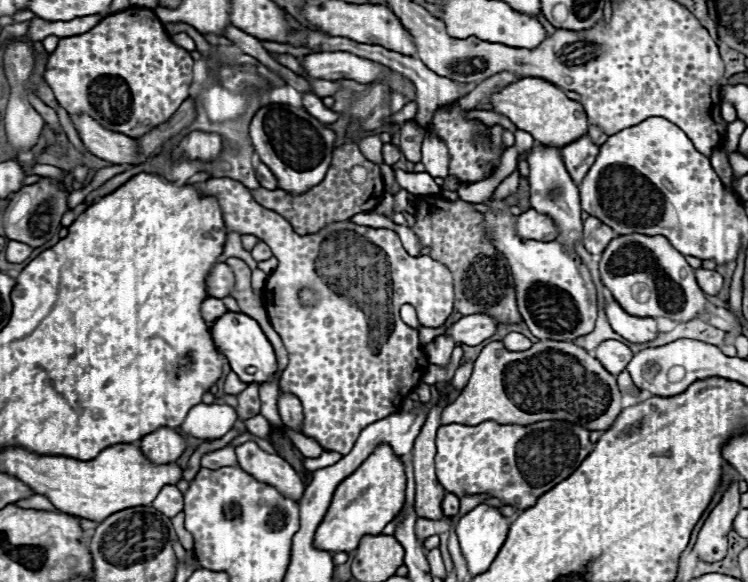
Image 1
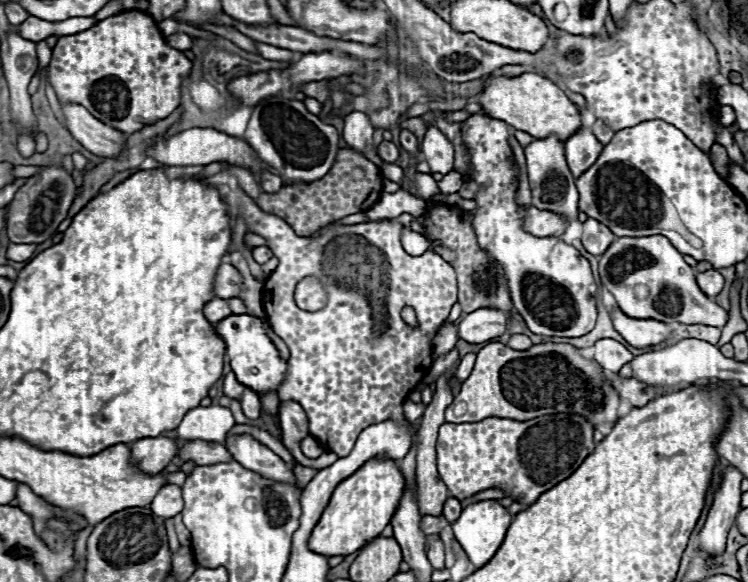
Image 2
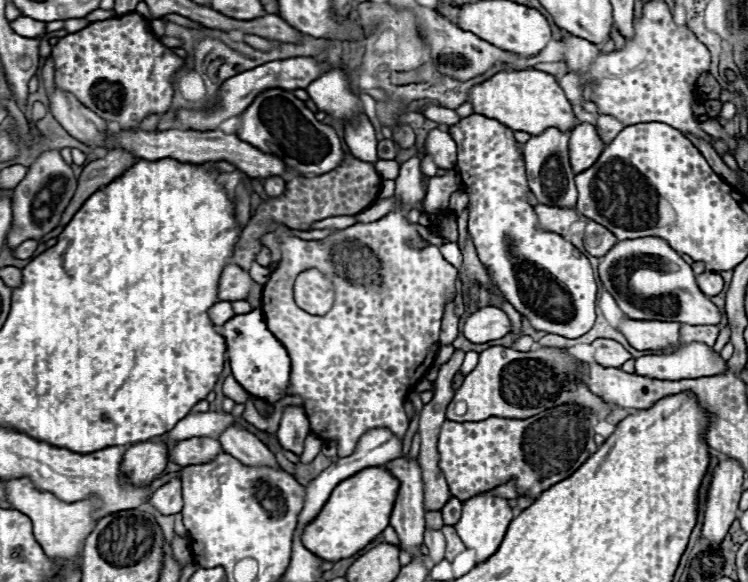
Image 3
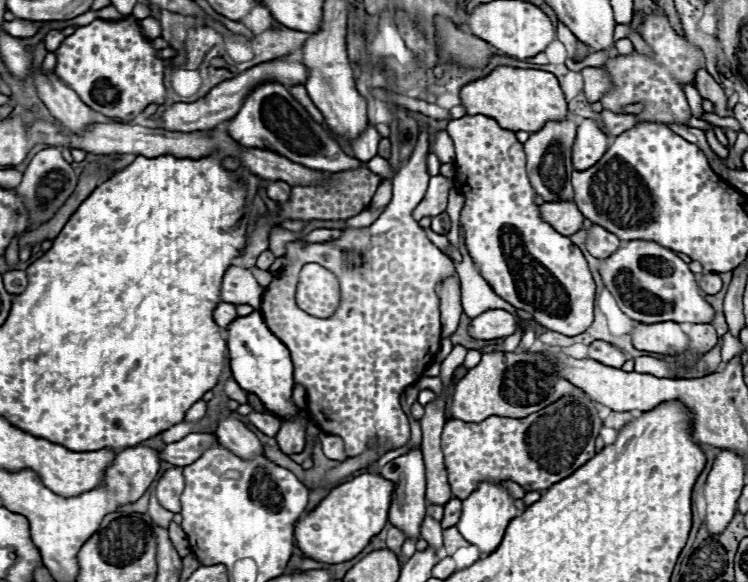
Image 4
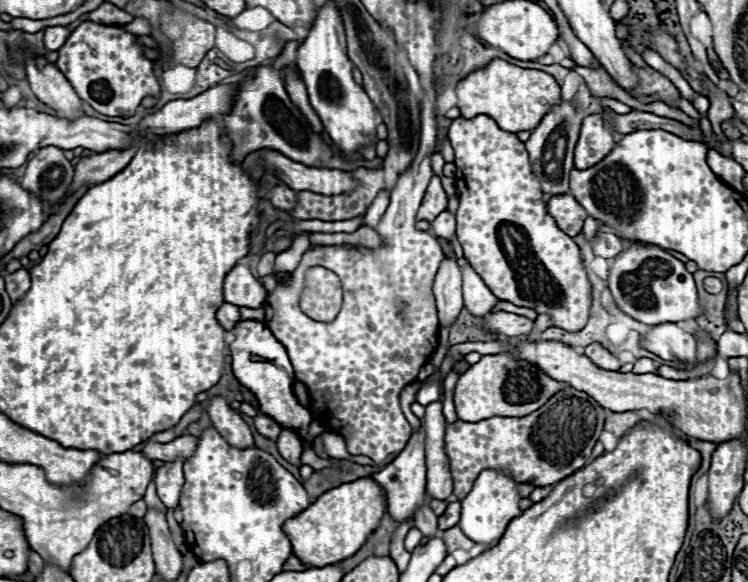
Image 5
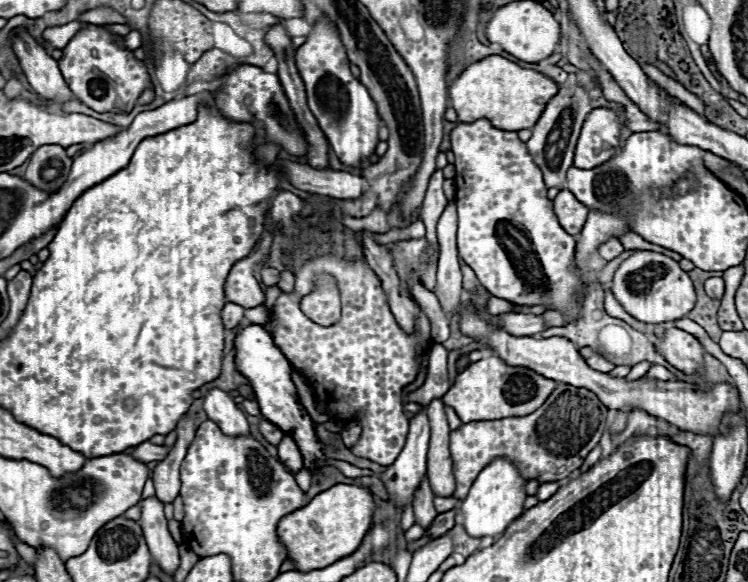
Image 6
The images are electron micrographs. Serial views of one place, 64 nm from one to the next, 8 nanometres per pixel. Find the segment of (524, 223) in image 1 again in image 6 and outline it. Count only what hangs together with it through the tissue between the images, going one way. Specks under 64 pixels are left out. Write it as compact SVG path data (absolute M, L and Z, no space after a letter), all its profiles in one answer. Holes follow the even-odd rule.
M568 190L558 192L558 196L552 202L554 202L554 212L556 212L560 224L564 226L564 230L572 236L580 234L580 230L586 222L586 216L588 216L588 208L584 204L580 204L574 198L574 194Z

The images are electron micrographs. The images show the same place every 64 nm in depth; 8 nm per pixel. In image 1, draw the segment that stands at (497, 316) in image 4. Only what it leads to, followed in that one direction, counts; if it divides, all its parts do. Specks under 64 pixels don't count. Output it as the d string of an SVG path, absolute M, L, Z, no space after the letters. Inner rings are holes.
M472 314L472 316L462 316L458 322L448 326L444 334L448 334L456 344L468 344L476 346L490 338L494 330L498 328L498 322L486 314Z

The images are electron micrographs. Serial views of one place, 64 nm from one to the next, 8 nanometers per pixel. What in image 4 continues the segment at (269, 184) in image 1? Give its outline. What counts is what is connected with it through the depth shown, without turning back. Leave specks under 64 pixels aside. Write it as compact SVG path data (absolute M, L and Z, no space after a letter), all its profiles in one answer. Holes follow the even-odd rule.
M282 180L272 182L266 190L268 190L268 196L270 196L274 202L286 202L288 196L290 196L290 186L288 186L286 182L282 182Z

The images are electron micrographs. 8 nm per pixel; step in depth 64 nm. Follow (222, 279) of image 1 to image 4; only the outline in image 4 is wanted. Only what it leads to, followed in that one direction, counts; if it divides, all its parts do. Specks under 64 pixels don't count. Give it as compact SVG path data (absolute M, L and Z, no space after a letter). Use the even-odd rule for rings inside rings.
M230 266L226 270L222 280L222 290L220 290L220 298L224 302L250 304L252 308L258 310L262 302L262 294L264 294L264 288L254 280L248 268Z

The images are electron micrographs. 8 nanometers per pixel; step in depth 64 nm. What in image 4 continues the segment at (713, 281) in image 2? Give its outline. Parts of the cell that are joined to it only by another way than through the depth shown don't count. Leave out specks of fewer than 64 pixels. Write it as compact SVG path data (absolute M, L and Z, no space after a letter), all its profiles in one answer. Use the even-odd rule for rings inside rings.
M706 272L700 280L700 288L706 292L706 294L718 294L720 288L722 288L722 280L718 274L714 272Z

